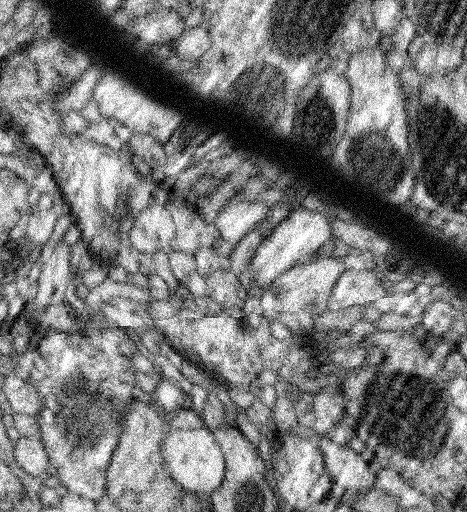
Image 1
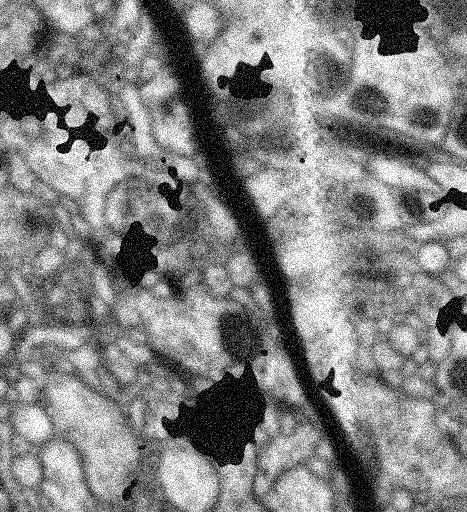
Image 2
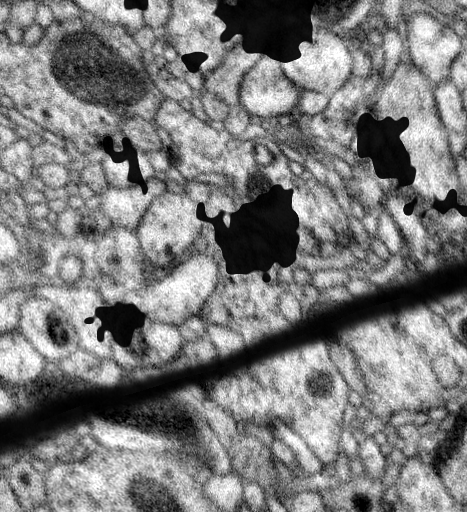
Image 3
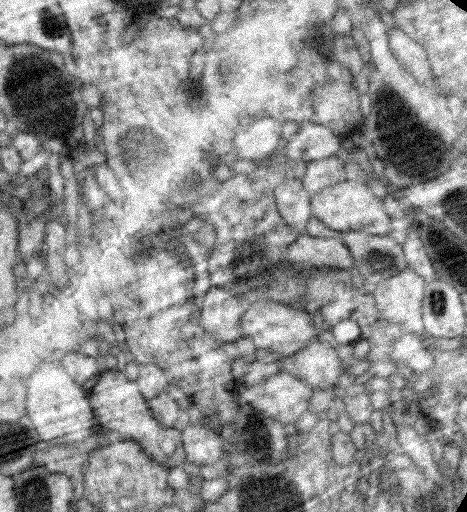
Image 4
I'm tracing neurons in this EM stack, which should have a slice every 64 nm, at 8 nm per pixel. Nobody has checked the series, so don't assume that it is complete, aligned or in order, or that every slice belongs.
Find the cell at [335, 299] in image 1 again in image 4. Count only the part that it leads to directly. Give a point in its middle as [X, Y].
[284, 398]

